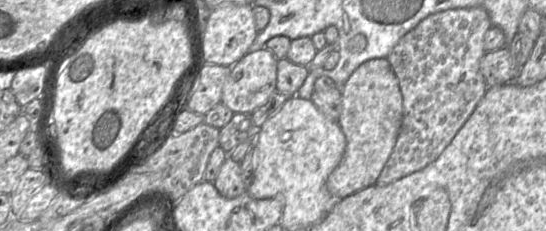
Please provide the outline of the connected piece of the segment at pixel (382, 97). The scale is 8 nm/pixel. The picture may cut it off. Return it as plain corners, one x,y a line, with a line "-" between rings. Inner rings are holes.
375,58
362,63
341,87
341,96
342,109
337,123
346,137
346,148
340,164
326,182
328,191
339,199
376,184
395,146
403,118
403,101
398,79
386,58

